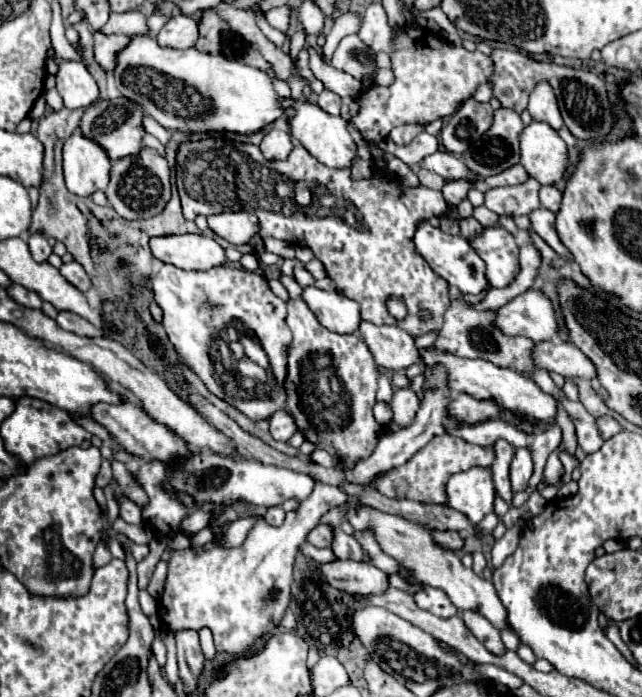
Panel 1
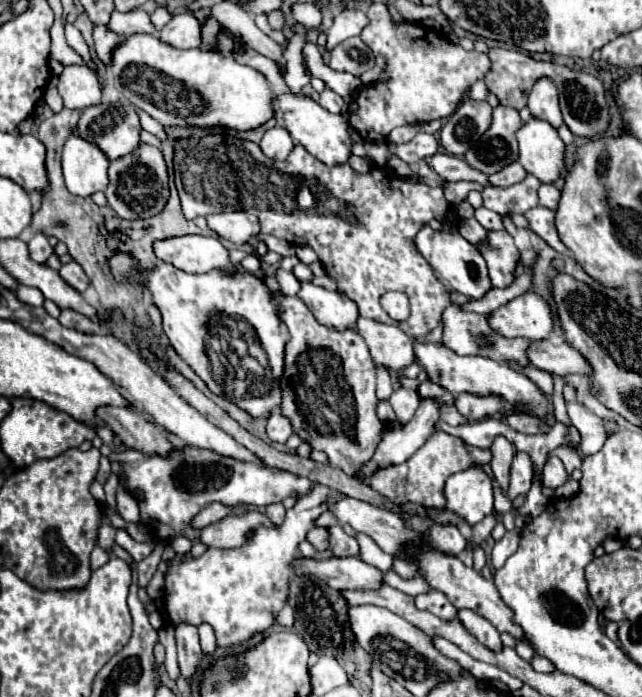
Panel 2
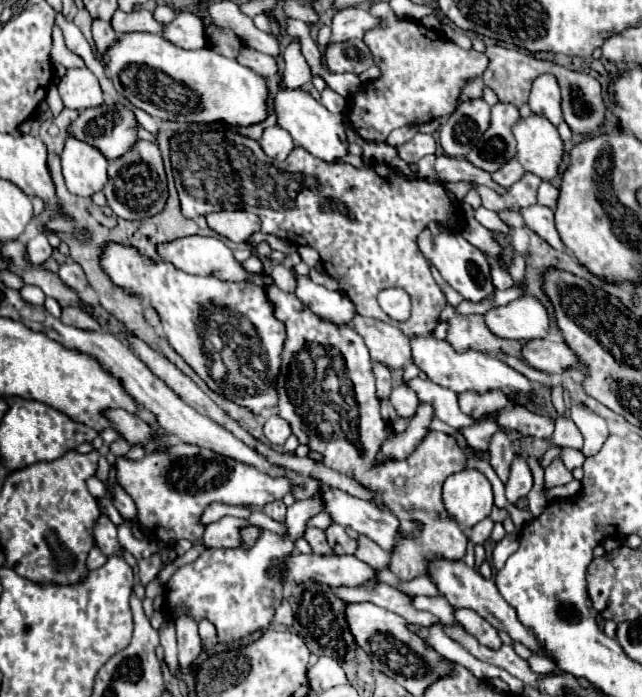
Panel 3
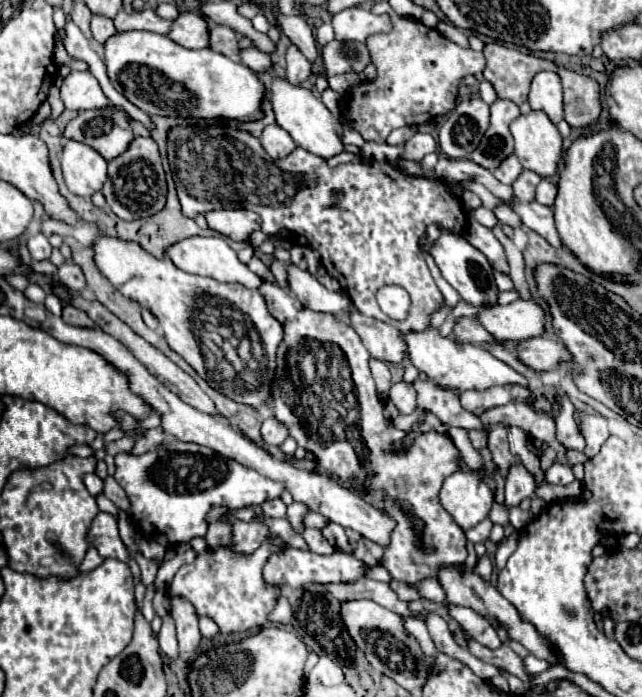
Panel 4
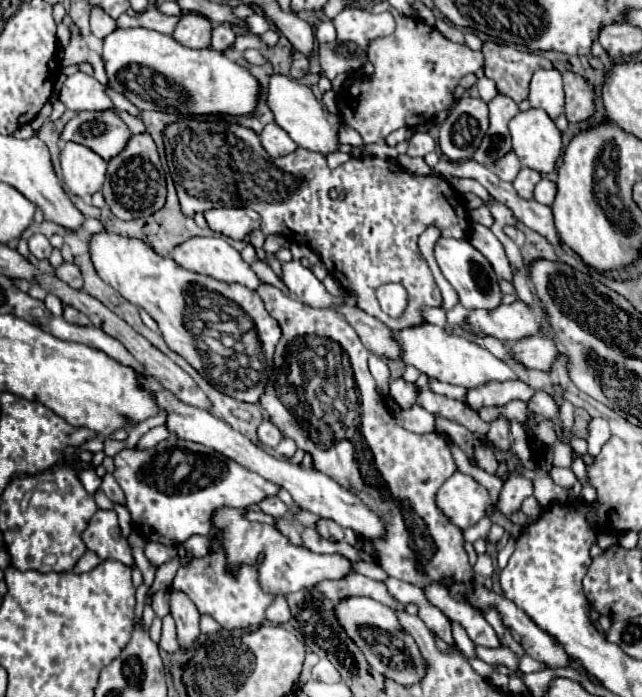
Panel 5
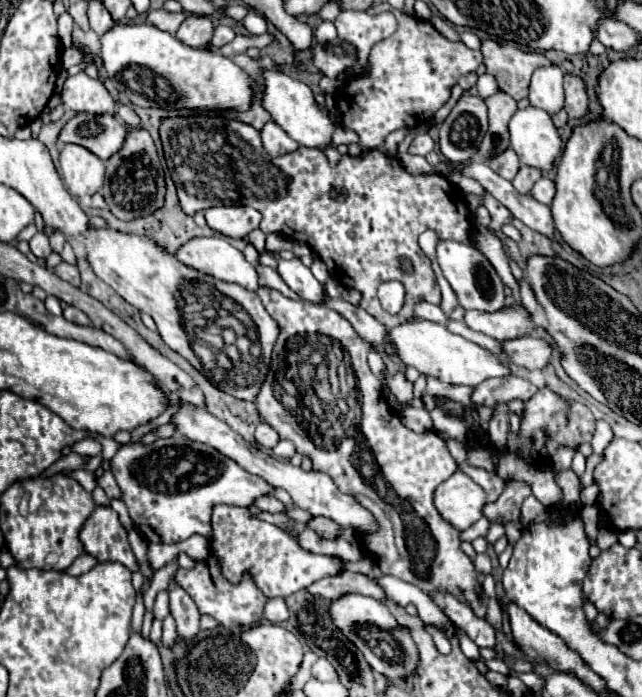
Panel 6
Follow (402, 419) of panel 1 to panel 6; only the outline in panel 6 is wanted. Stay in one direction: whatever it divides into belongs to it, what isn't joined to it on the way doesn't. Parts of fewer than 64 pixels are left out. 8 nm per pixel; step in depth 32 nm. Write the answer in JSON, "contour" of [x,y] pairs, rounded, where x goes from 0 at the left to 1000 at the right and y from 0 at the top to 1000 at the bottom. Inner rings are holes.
{"contour":[[[617,537],[604,545],[604,557],[607,562],[623,574],[623,577],[639,577],[645,568],[642,568],[642,548],[636,548],[629,542],[629,537]]]}

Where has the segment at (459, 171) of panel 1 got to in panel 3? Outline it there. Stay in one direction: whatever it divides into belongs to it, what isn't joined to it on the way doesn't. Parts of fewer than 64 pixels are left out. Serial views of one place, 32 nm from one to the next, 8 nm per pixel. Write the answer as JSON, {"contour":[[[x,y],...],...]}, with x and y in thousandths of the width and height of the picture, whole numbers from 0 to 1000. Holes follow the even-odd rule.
{"contour":[[[682,222],[676,235],[682,255],[688,255],[688,261],[717,261],[717,258],[729,258],[729,261],[741,261],[751,267],[760,267],[773,275],[788,275],[788,270],[776,267],[760,247],[751,247],[748,241],[738,241],[738,235],[732,235],[726,227],[707,227],[696,222]]]}

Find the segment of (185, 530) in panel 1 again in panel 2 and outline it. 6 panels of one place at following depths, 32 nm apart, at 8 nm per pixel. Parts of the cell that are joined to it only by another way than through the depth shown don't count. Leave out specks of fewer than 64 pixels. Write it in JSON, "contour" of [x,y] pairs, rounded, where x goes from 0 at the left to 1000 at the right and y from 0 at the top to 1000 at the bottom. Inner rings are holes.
{"contour":[[[330,720],[321,729],[315,729],[315,735],[308,735],[308,740],[302,740],[302,746],[296,749],[299,758],[318,758],[324,752],[333,752],[340,746],[346,746],[355,737],[383,737],[380,732],[368,732],[368,729],[352,729],[349,723]]]}

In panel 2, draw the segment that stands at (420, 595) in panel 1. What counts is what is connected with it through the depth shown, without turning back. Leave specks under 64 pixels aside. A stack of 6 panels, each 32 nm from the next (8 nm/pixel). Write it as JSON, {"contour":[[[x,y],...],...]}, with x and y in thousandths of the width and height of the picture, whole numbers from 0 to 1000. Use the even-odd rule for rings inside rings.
{"contour":[[[670,846],[667,852],[651,852],[648,869],[654,875],[673,878],[676,884],[682,884],[688,890],[701,890],[701,881],[713,881],[713,875],[701,867],[701,861],[695,861],[695,855],[682,846]]]}

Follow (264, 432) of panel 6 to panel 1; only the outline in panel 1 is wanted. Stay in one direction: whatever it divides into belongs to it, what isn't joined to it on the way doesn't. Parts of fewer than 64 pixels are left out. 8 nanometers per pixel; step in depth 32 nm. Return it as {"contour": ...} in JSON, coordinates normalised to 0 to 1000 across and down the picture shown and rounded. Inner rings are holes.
{"contour":[[[433,588],[421,603],[421,623],[424,628],[436,634],[449,634],[464,620],[464,611],[458,608],[458,600],[445,588]]]}

